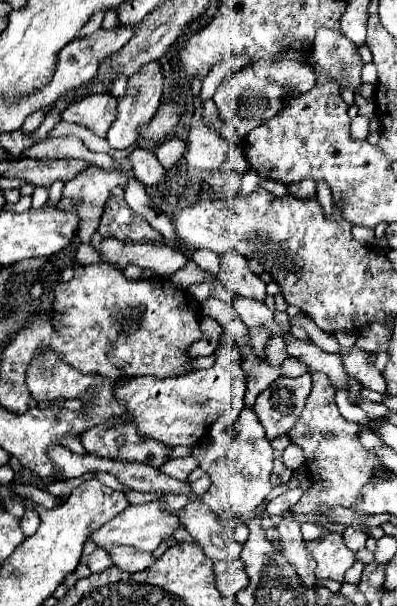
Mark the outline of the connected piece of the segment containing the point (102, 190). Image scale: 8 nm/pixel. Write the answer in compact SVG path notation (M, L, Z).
M87 167L83 173L79 173L75 179L65 183L63 197L67 199L61 203L61 209L79 213L79 229L77 235L83 243L89 243L91 235L97 231L103 207L107 199L111 197L111 191L115 187L125 187L129 183L129 173L123 169L107 171L101 167Z

